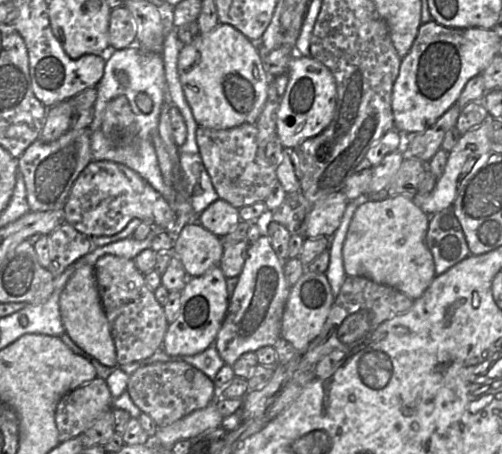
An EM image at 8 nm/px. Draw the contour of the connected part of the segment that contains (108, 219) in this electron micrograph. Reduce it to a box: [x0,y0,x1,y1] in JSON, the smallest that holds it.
[64,160,179,238]

